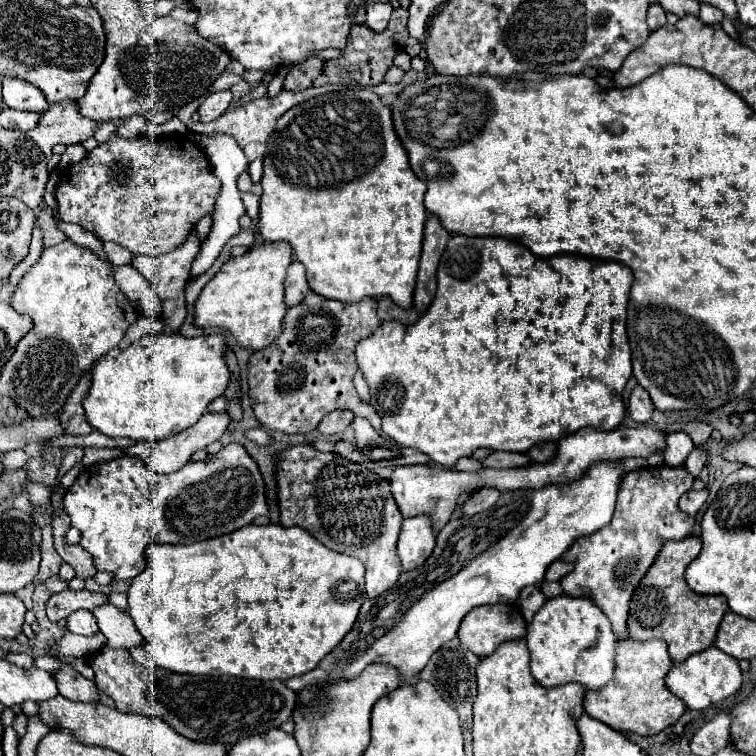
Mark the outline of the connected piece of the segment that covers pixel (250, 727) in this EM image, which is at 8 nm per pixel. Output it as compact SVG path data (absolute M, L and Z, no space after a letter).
M100 650L94 654L94 658L90 660L92 664L92 670L96 674L96 686L98 690L102 690L104 694L108 694L112 700L114 700L114 706L116 710L120 712L132 712L132 714L148 714L148 716L154 716L154 718L160 718L164 720L168 726L172 726L178 734L190 738L190 740L196 740L196 742L220 742L220 744L226 744L226 746L232 746L236 742L240 742L242 738L250 738L250 736L258 736L258 734L264 734L272 728L280 728L286 720L292 718L292 712L294 712L294 706L296 706L296 694L286 688L284 682L280 680L270 680L270 682L264 682L264 680L242 680L242 678L232 678L232 676L218 676L218 678L212 678L212 676L190 676L190 674L174 674L174 672L168 672L164 668L148 668L144 664L136 664L130 656L128 656L128 650Z

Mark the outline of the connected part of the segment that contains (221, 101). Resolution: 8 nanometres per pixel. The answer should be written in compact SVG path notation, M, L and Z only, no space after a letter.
M222 90L222 92L210 94L210 96L202 102L202 106L198 108L200 122L212 122L212 120L216 120L218 116L222 116L222 114L228 110L230 102L232 102L230 90Z

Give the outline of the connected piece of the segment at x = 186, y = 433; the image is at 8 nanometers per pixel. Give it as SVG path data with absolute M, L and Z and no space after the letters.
M206 412L206 414L202 414L202 418L200 418L194 426L190 426L190 428L186 428L186 430L182 430L182 432L170 436L170 438L164 438L164 440L156 440L156 442L136 442L134 446L126 448L124 454L142 458L142 460L148 464L148 468L152 468L152 472L156 472L156 474L176 472L178 468L182 468L182 466L190 460L190 456L192 456L196 450L206 448L208 444L212 444L214 440L218 440L218 438L226 432L228 424L230 424L230 416L228 416L226 412L220 412L220 414Z

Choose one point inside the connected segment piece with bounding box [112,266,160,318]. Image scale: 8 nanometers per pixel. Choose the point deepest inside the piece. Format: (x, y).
(132, 284)

